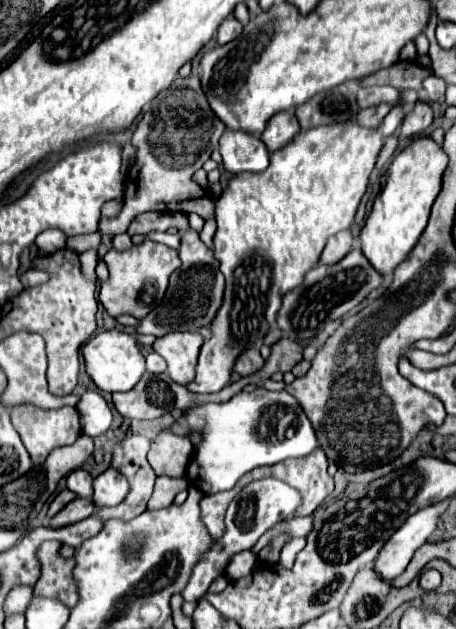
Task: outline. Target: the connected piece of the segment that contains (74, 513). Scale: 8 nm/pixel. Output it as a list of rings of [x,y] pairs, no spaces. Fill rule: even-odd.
[[[76,497],[74,501],[70,501],[54,519],[52,519],[52,527],[62,527],[62,525],[72,525],[78,523],[82,519],[88,519],[94,513],[96,505],[92,499],[86,497]]]

